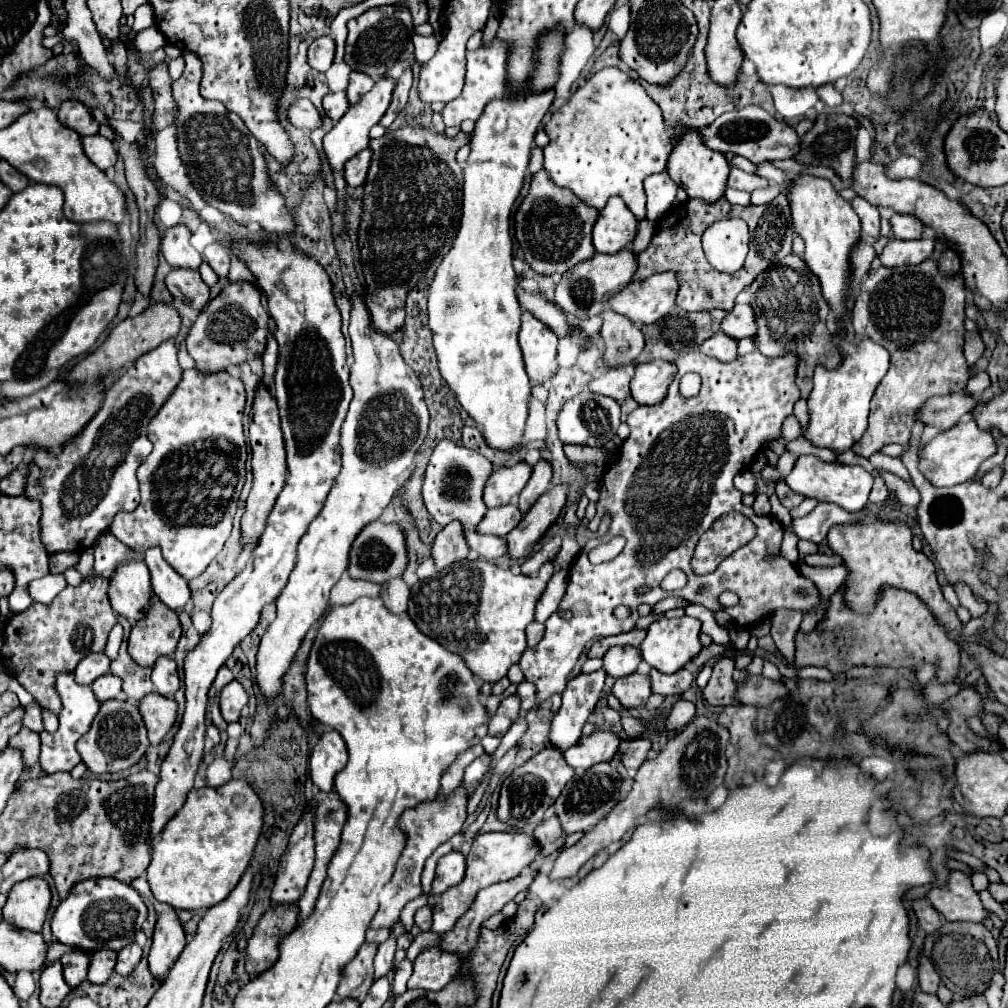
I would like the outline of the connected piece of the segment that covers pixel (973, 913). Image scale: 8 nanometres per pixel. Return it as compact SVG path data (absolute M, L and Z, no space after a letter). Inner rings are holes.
M950 871L944 887L928 891L928 901L940 915L944 915L946 921L982 923L988 917L978 893L972 889L970 875L962 871Z

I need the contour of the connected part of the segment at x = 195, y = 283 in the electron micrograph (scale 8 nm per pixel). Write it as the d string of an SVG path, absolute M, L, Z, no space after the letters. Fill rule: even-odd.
M172 269L166 275L166 287L174 299L192 307L194 311L202 311L210 301L210 289L200 279L198 271L176 271Z

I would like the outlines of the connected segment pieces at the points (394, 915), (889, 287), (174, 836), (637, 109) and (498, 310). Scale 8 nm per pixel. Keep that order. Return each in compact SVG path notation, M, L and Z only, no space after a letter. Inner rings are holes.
M458 787L456 793L450 795L448 799L444 799L440 795L432 803L422 803L414 811L404 811L404 815L400 819L400 827L408 833L404 855L400 855L392 879L384 885L384 889L380 893L380 909L376 913L376 917L372 919L370 927L390 927L400 917L402 907L410 899L414 899L422 893L420 873L422 873L424 861L434 853L436 847L440 847L442 843L450 841L456 833L460 833L464 821L466 821L466 795L464 795L462 787Z
M926 259L920 265L892 269L876 265L870 269L852 309L854 341L872 339L888 349L890 369L872 397L868 429L852 447L856 455L870 457L890 443L906 445L918 421L916 415L930 397L964 391L970 379L962 353L966 293L960 273L944 275L936 259Z
M232 779L220 787L202 787L192 789L188 793L188 799L184 807L176 813L172 821L166 823L162 837L154 843L152 861L148 867L148 885L152 889L152 895L160 903L168 903L174 909L200 909L200 907L212 907L220 901L224 901L230 891L238 885L242 873L246 871L252 853L256 849L258 837L262 833L264 823L264 805L256 791L242 779Z
M606 67L594 73L560 109L550 115L544 129L550 137L550 143L544 147L544 169L556 185L572 189L586 205L596 209L602 209L608 197L618 195L624 199L626 207L636 215L636 219L644 219L646 195L642 181L648 175L666 169L666 159L672 151L672 137L662 119L660 107L650 99L646 89L636 79L618 67Z
M554 91L540 95L526 95L510 101L492 101L480 115L472 135L472 151L464 167L464 201L462 219L456 241L448 255L438 265L428 291L428 327L434 335L434 349L438 369L450 391L460 405L482 429L488 445L498 451L518 451L522 447L522 431L528 417L530 379L524 371L522 351L518 347L520 331L520 303L516 299L518 275L512 269L512 239L510 239L510 213L520 193L524 171L528 169L534 133L548 113Z

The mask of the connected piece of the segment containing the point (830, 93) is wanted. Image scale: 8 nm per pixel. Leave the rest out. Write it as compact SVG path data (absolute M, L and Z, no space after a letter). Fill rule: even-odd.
M826 83L824 87L818 87L818 95L830 107L838 107L842 103L842 93L832 83Z

